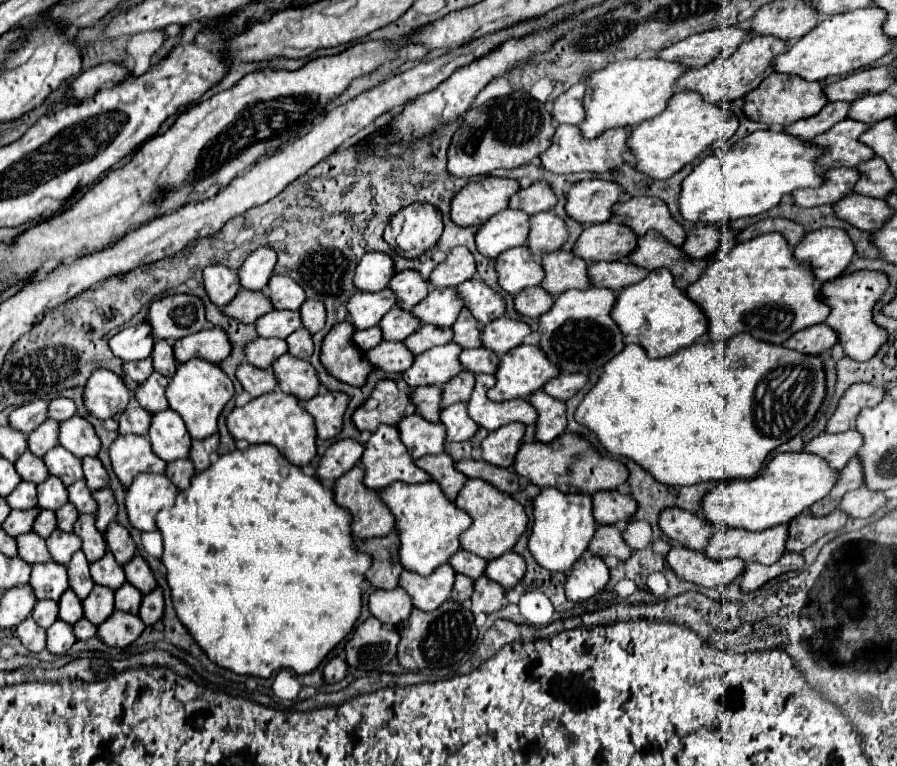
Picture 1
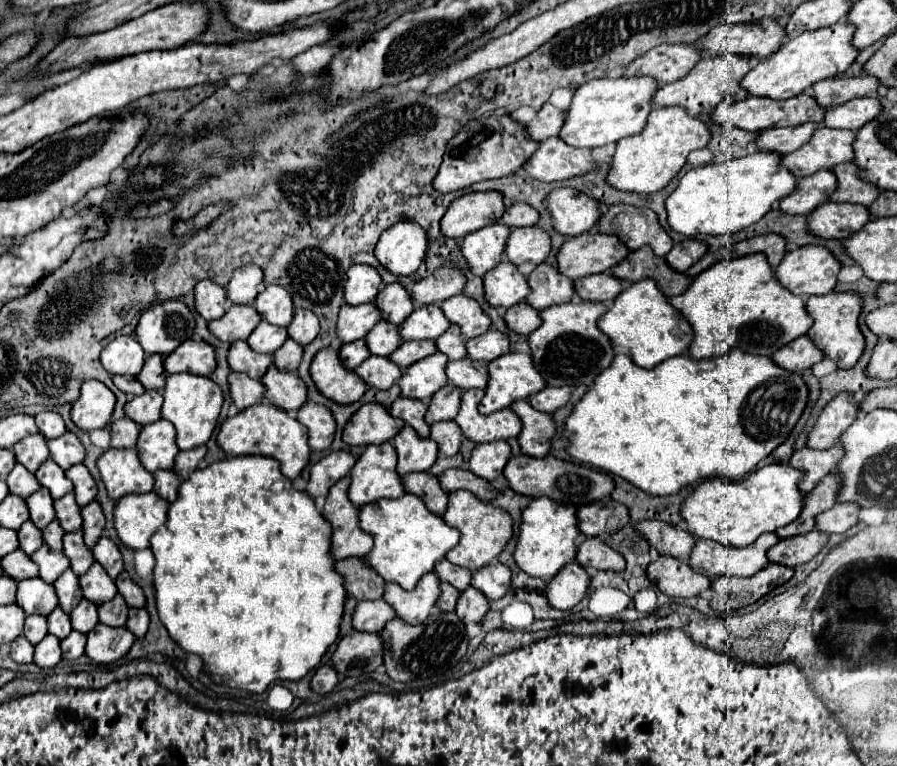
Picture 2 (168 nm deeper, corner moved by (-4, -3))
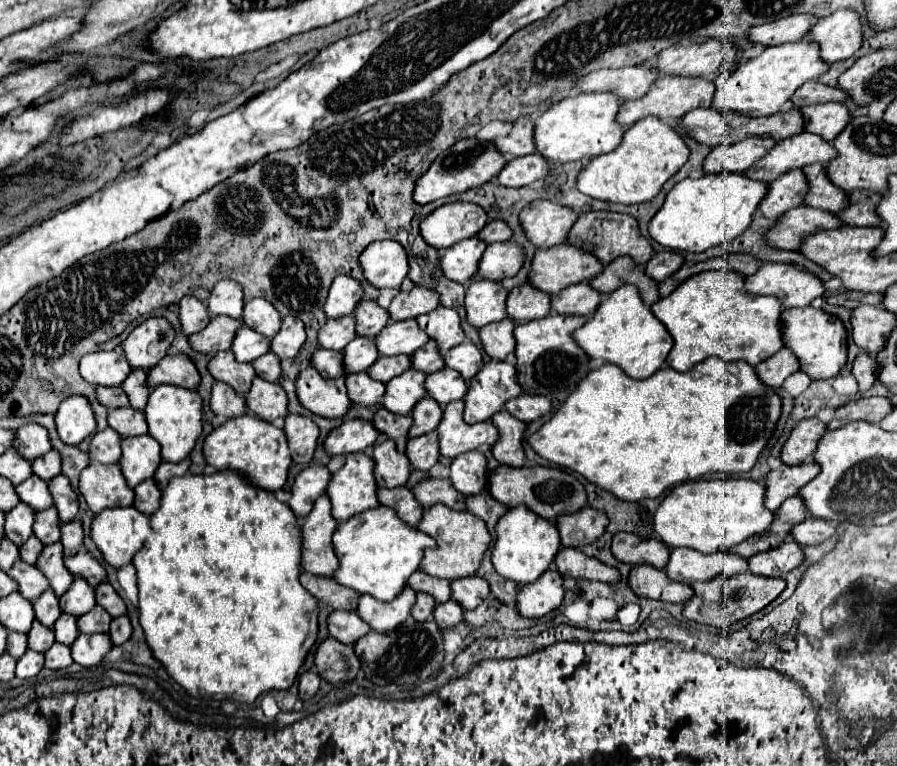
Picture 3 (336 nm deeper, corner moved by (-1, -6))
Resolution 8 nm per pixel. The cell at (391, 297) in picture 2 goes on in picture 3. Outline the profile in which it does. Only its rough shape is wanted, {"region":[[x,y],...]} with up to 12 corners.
{"region":[[376,300],[354,310],[358,336],[374,338],[390,324],[388,310]]}

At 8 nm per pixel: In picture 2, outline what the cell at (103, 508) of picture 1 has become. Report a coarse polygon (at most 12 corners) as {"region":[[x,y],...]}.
{"region":[[97,501],[81,509],[83,539],[91,549],[103,533],[105,517]]}

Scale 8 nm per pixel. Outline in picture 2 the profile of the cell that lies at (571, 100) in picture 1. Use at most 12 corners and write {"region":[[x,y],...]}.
{"region":[[545,103],[525,127],[535,143],[557,135],[563,111]]}

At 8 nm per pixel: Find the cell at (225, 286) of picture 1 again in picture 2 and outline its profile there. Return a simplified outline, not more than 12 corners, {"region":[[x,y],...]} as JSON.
{"region":[[213,281],[195,285],[195,311],[205,319],[225,315],[225,289]]}

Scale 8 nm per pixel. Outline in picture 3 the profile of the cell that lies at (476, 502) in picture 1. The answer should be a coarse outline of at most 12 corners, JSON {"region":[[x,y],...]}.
{"region":[[434,504],[418,530],[438,542],[420,568],[472,576],[492,542],[472,512]]}

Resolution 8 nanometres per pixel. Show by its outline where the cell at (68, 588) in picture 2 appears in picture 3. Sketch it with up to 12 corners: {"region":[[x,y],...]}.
{"region":[[48,588],[36,602],[36,620],[54,626],[60,618],[60,598]]}

